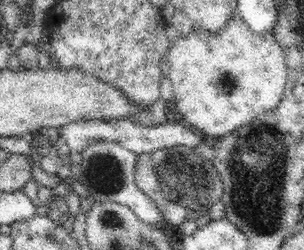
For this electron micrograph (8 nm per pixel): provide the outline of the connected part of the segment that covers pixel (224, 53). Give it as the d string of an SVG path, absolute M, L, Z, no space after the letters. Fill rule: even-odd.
M239 16L231 18L227 26L217 34L193 27L188 35L180 37L170 46L164 60L168 63L167 76L173 85L174 99L171 102L181 114L181 120L185 120L188 126L193 126L200 134L217 138L226 136L239 126L249 124L257 116L277 108L287 82L286 54L276 41L273 31L257 34L247 27Z

